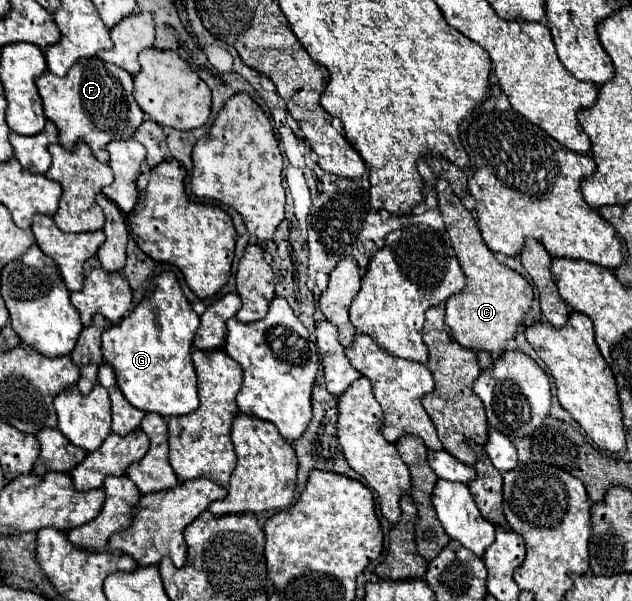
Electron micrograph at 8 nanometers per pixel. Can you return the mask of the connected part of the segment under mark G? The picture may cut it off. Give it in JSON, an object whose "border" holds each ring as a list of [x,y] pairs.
{"border":[[[161,272],[153,282],[135,310],[103,332],[103,360],[115,368],[117,384],[135,408],[169,418],[195,412],[199,406],[197,374],[191,360],[199,316],[187,302],[173,272]]]}

